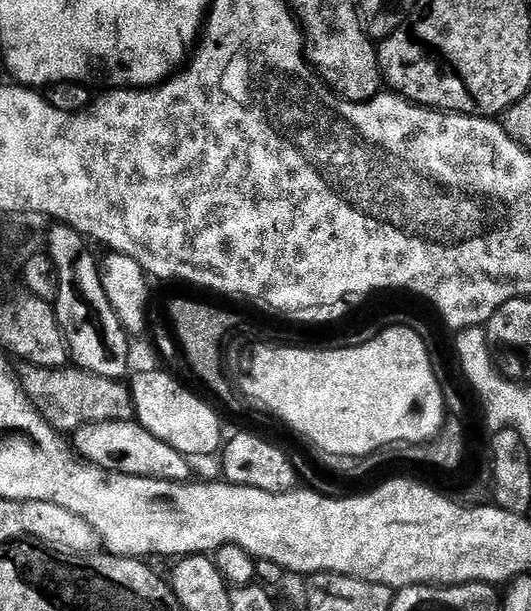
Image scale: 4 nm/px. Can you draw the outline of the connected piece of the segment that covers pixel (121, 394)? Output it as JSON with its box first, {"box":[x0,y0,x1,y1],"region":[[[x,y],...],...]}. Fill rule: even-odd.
{"box":[21,364,134,432],"region":[[[29,364],[21,368],[21,388],[29,398],[29,405],[59,432],[76,432],[87,422],[129,422],[134,418],[134,402],[119,379],[87,374],[77,368],[45,370],[43,366]]]}

